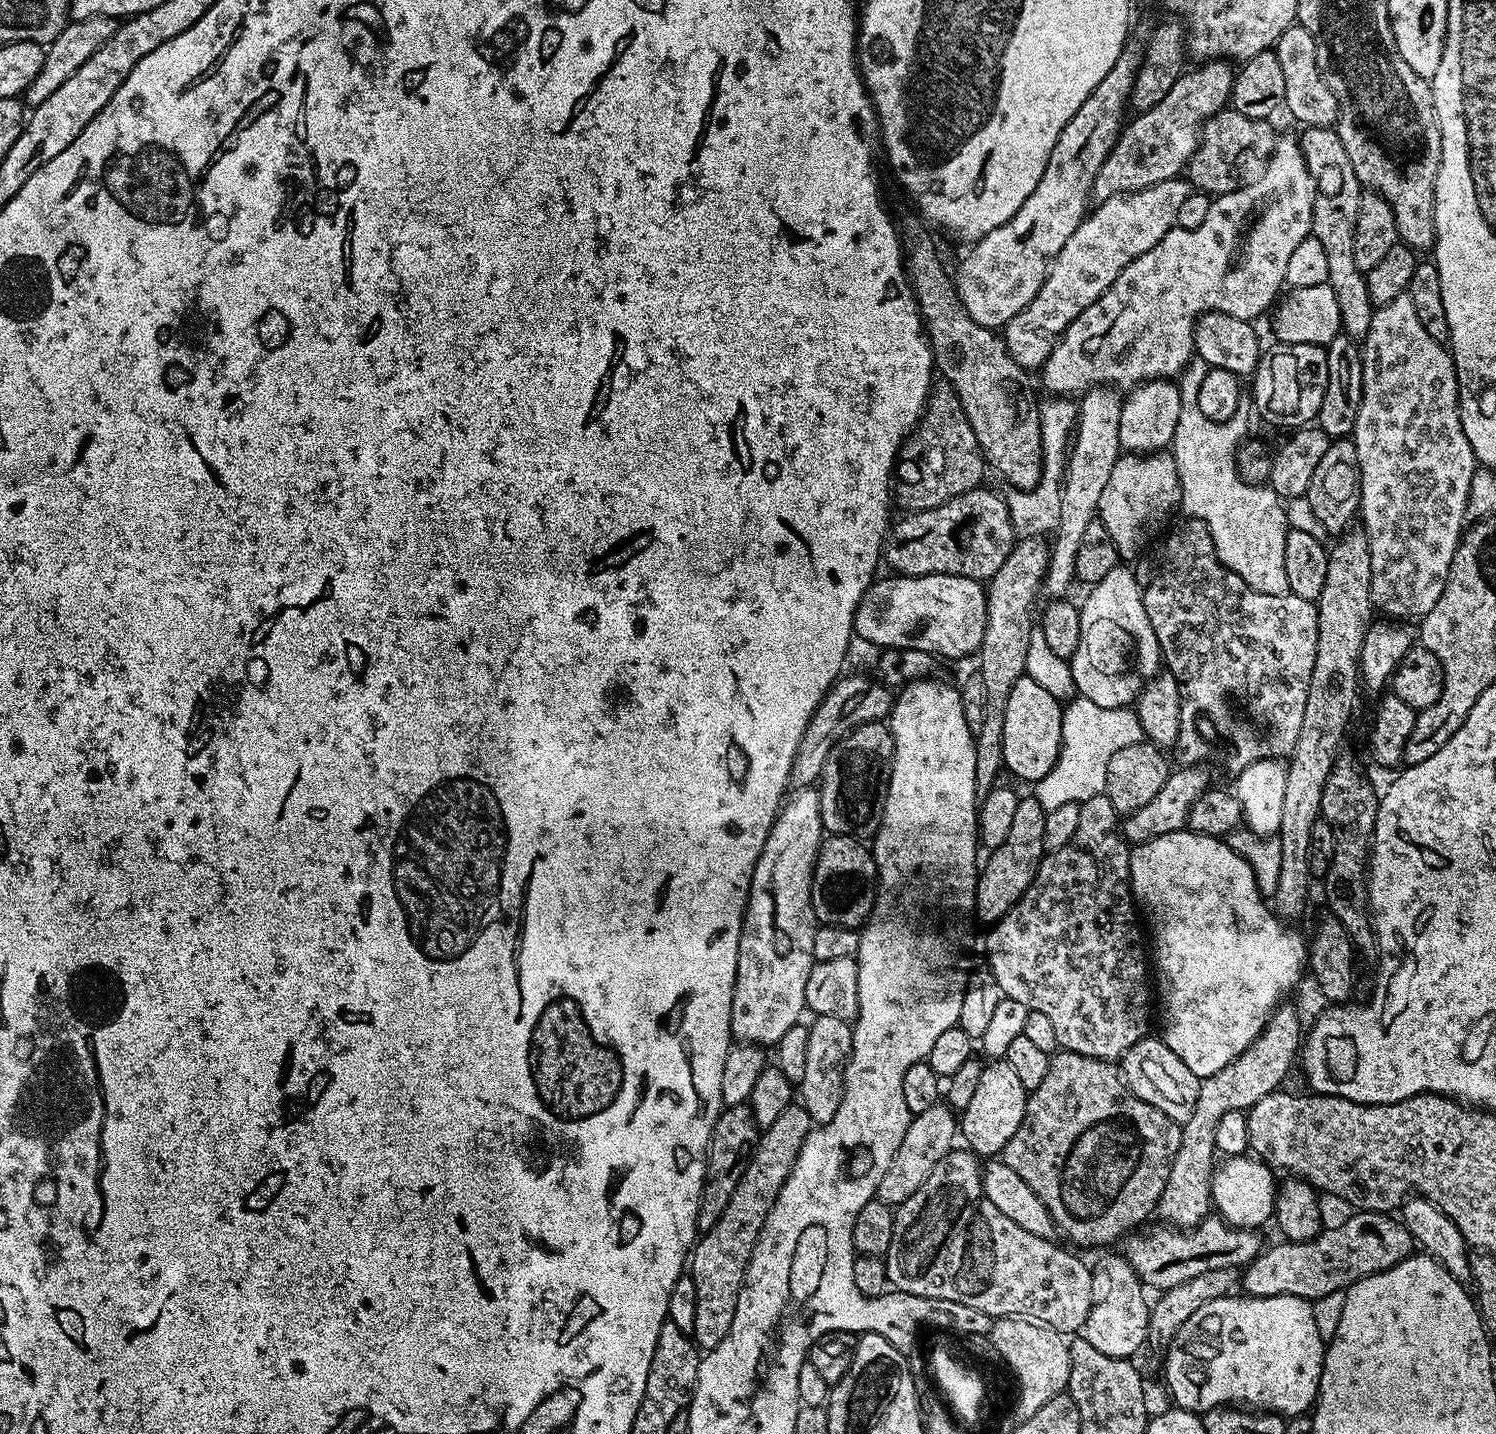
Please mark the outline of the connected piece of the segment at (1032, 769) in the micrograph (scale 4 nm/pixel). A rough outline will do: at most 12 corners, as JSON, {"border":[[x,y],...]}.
{"border":[[1022,675],[1002,718],[1017,781],[1046,778],[1062,746],[1061,701]]}

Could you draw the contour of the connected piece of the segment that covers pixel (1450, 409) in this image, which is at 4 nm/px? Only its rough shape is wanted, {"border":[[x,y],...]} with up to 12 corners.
{"border":[[1408,295],[1362,337],[1372,603],[1442,598],[1478,461]]}

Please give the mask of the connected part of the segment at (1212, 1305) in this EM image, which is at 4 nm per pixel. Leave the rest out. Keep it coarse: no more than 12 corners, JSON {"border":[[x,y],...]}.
{"border":[[1229,1294],[1186,1318],[1175,1407],[1305,1415],[1326,1342],[1312,1301]]}

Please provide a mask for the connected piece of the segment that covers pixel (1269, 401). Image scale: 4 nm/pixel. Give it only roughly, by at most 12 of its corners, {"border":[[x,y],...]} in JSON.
{"border":[[1273,343],[1251,381],[1264,420],[1295,430],[1319,417],[1328,353]]}

